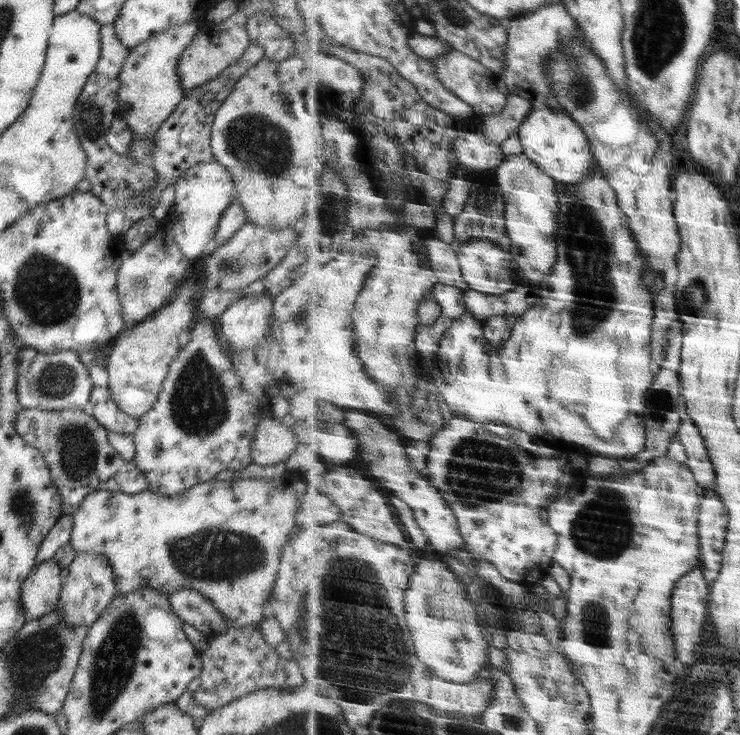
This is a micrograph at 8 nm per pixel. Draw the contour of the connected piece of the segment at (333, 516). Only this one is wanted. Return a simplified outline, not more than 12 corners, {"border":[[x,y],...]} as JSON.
{"border":[[318,490],[300,497],[297,525],[321,528],[343,520],[342,507]]}

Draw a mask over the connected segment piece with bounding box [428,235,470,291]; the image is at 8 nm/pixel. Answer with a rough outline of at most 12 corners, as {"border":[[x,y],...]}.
{"border":[[434,235],[431,266],[444,284],[468,291],[458,249]]}

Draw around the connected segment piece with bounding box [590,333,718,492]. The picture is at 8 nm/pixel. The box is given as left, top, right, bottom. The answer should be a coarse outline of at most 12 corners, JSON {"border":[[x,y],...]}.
{"border":[[683,334],[655,378],[648,440],[633,459],[592,460],[594,478],[634,474],[678,437],[702,492],[716,488],[705,439],[685,413]]}

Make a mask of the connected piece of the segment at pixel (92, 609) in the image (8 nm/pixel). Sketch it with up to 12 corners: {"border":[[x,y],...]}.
{"border":[[76,553],[57,610],[89,627],[117,596],[103,554]]}

